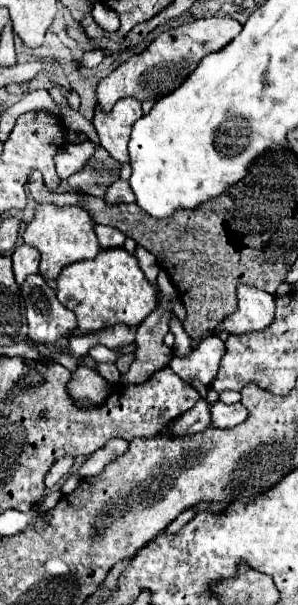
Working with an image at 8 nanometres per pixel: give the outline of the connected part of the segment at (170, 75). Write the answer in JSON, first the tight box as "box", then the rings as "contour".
{"box":[98,16,242,112],"contour":[[[212,16],[194,20],[188,24],[182,24],[178,28],[172,28],[164,34],[160,34],[142,54],[132,56],[124,64],[120,64],[110,76],[102,78],[98,84],[98,104],[108,112],[112,106],[128,96],[134,96],[138,100],[144,98],[160,98],[170,94],[174,88],[180,86],[180,82],[194,70],[198,60],[204,56],[222,50],[238,32],[242,30],[242,24],[230,16]]]}

